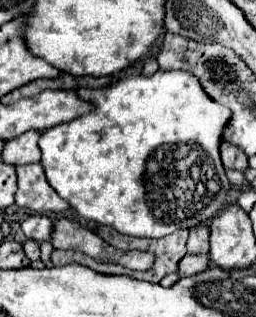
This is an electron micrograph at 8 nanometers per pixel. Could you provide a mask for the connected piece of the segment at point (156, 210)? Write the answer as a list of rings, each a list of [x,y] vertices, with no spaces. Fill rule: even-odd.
[[[158,71],[152,77],[136,75],[136,77],[126,77],[120,79],[116,85],[110,85],[106,89],[78,89],[78,95],[84,97],[86,101],[94,103],[94,111],[78,117],[72,123],[62,123],[52,129],[46,129],[40,137],[40,149],[42,149],[42,167],[48,177],[48,183],[54,187],[54,191],[70,203],[70,207],[84,219],[94,221],[98,225],[106,225],[116,229],[122,235],[132,235],[132,237],[166,237],[178,229],[192,229],[216,213],[224,209],[226,195],[230,191],[230,183],[224,171],[224,165],[220,161],[220,141],[222,141],[222,129],[230,121],[230,109],[216,103],[206,95],[202,85],[194,75],[188,71]]]

